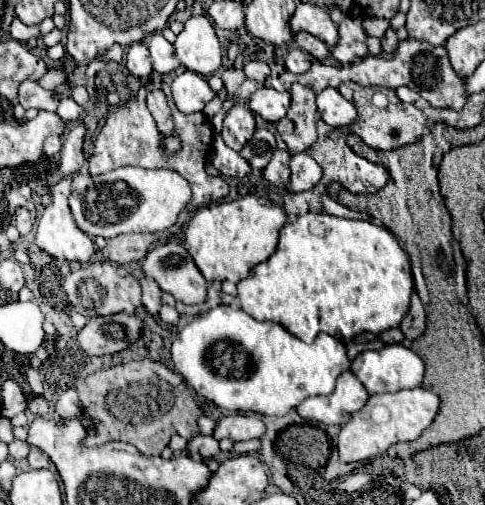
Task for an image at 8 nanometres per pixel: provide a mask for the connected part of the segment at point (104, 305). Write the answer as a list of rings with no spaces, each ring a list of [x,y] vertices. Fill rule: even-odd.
[[[96,261],[86,263],[80,269],[72,271],[64,281],[64,293],[68,297],[68,303],[82,313],[84,317],[96,317],[96,315],[114,315],[114,313],[128,313],[132,315],[136,309],[142,307],[142,293],[140,283],[136,277],[128,275],[122,277],[116,273],[116,267],[108,261]]]

